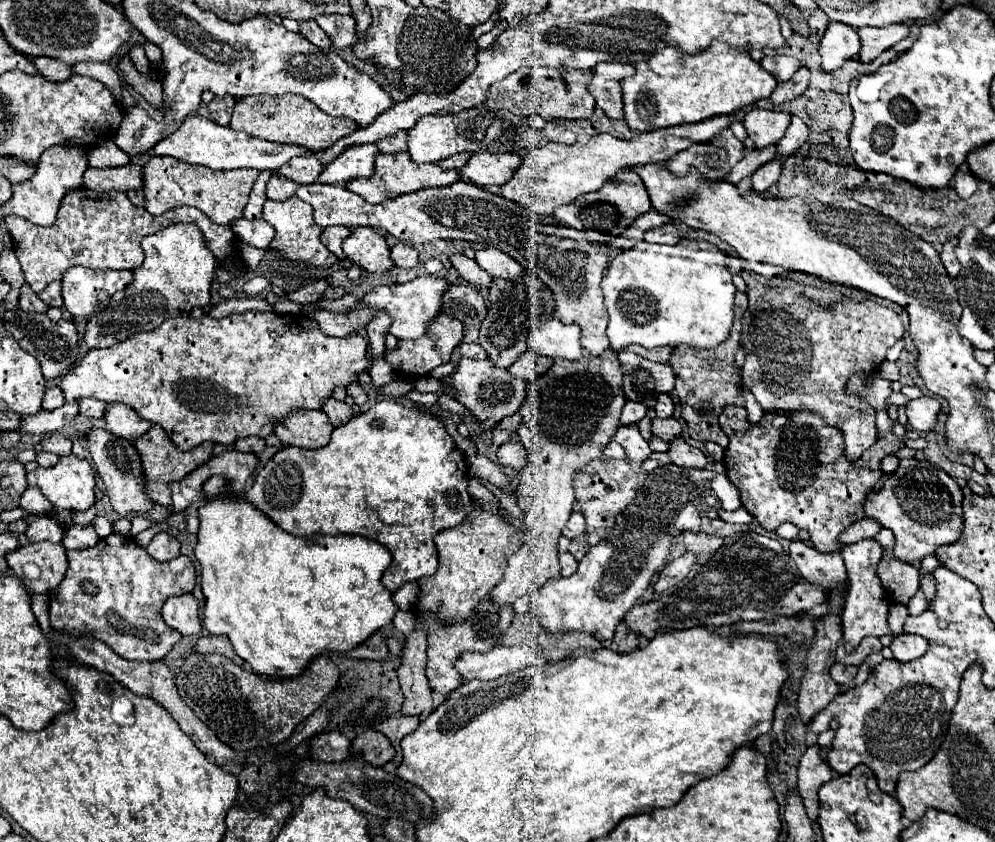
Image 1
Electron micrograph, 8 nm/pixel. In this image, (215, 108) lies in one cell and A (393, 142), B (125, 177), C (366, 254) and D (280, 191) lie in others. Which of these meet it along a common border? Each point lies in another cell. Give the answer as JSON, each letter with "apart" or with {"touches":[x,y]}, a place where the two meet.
{"A":"apart","B":"apart","C":"apart","D":"apart"}

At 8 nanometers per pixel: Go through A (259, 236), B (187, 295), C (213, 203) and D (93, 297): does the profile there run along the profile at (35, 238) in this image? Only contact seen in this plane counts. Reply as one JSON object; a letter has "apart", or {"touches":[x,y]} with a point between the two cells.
{"A":{"touches":[235,233]},"B":{"touches":[171,225]},"C":{"touches":[187,205]},"D":{"touches":[95,269]}}

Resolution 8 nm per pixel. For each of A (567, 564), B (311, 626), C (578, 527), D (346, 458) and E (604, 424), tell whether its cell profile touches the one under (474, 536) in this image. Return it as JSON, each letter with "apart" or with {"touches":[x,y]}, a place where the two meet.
{"A":"apart","B":{"touches":[419,597]},"C":"apart","D":{"touches":[436,546]},"E":{"touches":[507,561]}}

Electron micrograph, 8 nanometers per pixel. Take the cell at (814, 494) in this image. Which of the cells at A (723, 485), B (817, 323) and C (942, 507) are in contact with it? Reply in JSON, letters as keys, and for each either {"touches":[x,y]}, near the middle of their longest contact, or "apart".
{"A":{"touches":[734,487]},"B":{"touches":[829,424]},"C":{"touches":[864,500]}}

